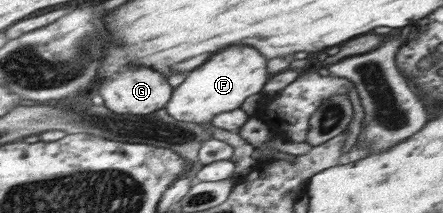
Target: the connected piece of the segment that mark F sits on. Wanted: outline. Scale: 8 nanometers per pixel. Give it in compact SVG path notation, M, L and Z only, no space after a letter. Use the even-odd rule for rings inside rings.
M234 46L222 54L218 52L206 64L193 70L180 87L173 89L173 97L166 110L176 120L208 124L216 118L216 114L236 110L246 102L246 98L260 94L270 79L266 66L268 60L250 46Z

